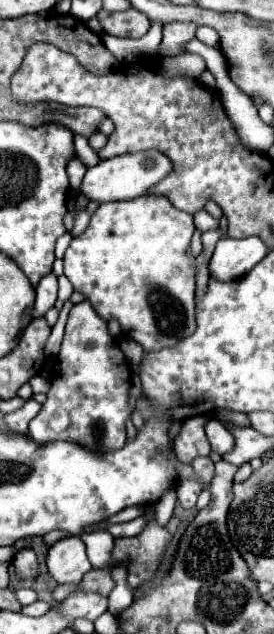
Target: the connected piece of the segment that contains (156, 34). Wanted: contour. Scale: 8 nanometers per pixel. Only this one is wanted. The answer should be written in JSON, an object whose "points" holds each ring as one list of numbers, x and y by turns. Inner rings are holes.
{"points":[[152,23,150,31,140,39,118,39,118,37,110,37,110,35,102,35,102,43,120,63,154,59,158,55,160,41,162,41,160,23]]}

